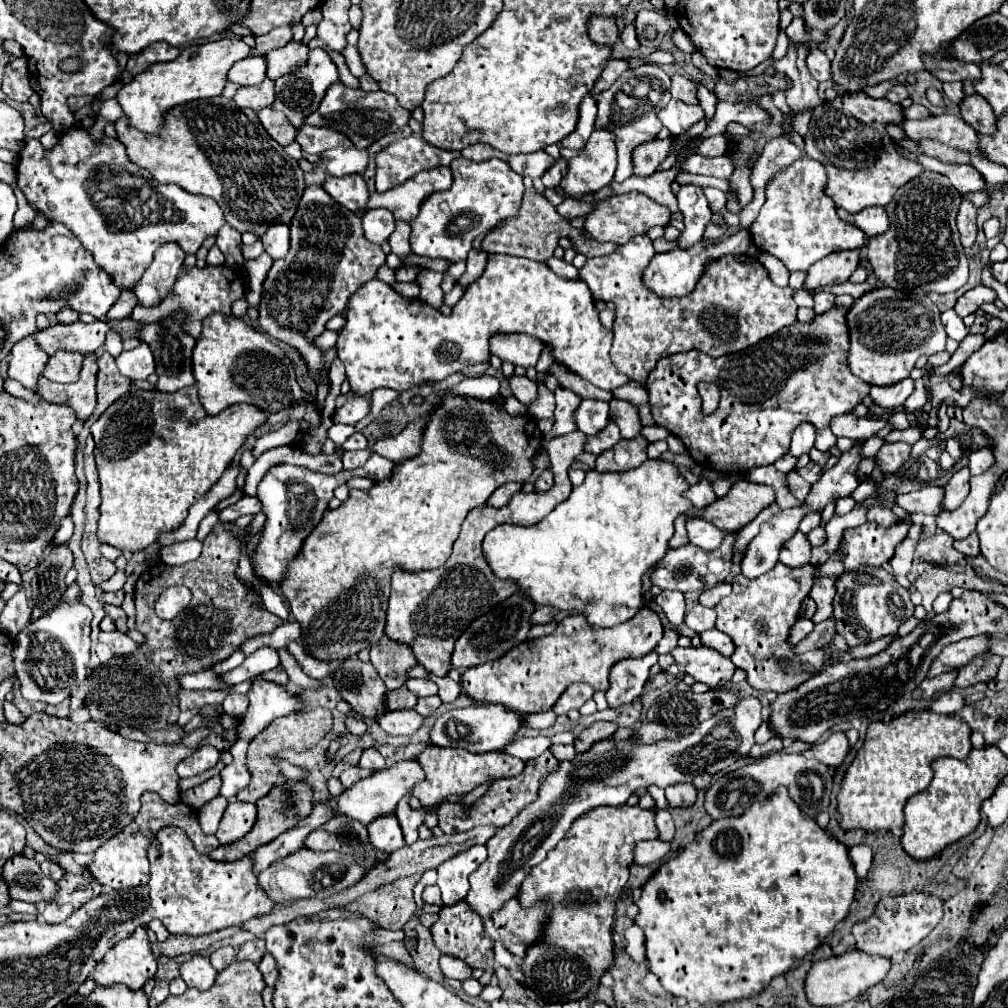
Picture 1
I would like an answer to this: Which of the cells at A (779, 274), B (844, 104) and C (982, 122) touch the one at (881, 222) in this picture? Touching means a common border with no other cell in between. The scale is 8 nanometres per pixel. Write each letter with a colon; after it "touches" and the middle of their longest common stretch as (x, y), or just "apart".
A: apart
B: touches (861, 209)
C: apart

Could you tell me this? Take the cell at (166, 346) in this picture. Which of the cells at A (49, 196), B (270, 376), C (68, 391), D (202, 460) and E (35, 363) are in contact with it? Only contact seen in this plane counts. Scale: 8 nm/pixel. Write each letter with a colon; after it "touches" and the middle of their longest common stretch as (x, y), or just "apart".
A: apart
B: touches (191, 363)
C: apart
D: touches (171, 392)
E: apart

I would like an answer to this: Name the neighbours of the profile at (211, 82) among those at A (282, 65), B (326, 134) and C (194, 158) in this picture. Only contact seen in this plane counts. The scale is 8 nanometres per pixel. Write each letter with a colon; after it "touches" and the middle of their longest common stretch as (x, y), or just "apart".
A: apart
B: apart
C: touches (166, 115)

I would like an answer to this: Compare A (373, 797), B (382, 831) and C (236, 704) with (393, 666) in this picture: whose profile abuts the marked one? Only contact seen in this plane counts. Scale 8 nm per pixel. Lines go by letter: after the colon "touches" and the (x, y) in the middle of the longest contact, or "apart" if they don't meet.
A: apart
B: apart
C: apart

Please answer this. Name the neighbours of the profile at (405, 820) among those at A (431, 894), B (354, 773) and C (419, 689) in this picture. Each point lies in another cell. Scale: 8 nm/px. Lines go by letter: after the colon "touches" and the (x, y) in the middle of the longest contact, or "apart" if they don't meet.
A: apart
B: apart
C: apart

